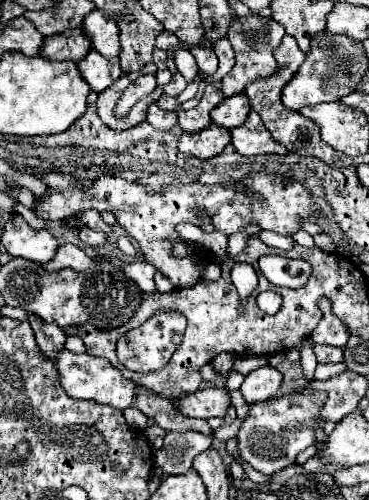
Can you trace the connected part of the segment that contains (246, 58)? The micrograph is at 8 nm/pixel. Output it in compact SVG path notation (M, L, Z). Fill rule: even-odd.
M247 16L247 18L235 18L235 22L229 26L227 30L227 38L235 50L235 66L233 70L223 78L223 94L225 96L233 96L245 90L245 86L249 86L251 82L257 82L259 78L267 78L273 76L277 72L277 60L273 56L275 48L281 44L285 30L281 24L277 24L273 18L267 16Z

